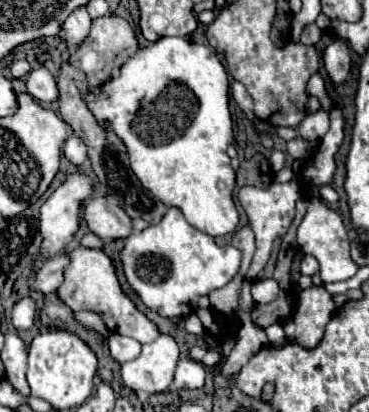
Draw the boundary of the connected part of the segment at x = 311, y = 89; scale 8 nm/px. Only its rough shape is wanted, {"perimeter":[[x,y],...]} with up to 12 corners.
{"perimeter":[[314,74],[308,82],[308,94],[320,100],[330,112],[332,102],[326,94],[324,80]]}

